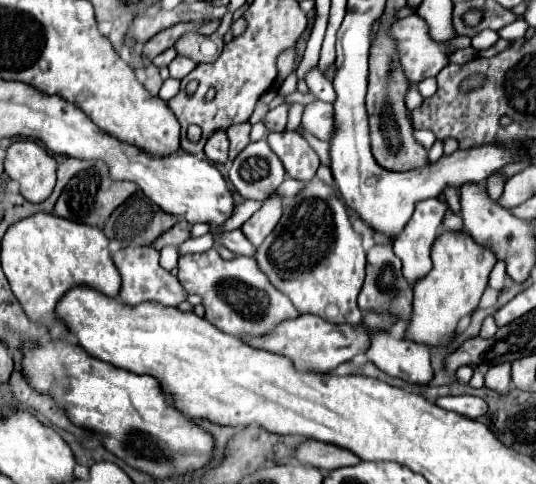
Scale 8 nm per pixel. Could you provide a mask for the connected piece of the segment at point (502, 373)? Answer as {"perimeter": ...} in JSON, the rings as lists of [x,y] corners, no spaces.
{"perimeter":[[[503,362],[503,364],[489,368],[485,372],[485,388],[497,394],[507,394],[511,390],[511,366]]]}

